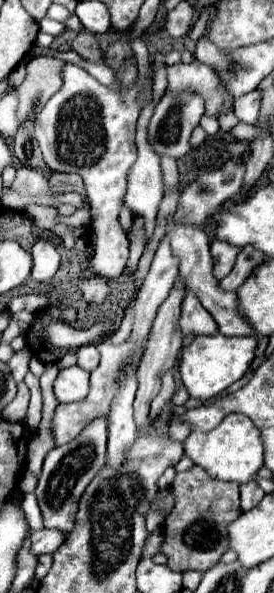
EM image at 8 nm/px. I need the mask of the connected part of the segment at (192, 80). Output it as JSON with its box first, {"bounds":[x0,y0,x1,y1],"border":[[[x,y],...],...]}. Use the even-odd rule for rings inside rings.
{"bounds":[167,60,223,116],"border":[[[193,60],[189,64],[173,64],[167,68],[167,78],[169,78],[169,90],[193,90],[199,92],[207,106],[205,114],[209,116],[219,116],[223,114],[223,90],[217,74],[213,72],[211,66],[201,64],[199,60]]]}

